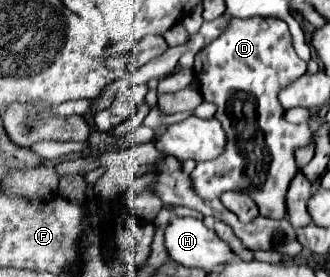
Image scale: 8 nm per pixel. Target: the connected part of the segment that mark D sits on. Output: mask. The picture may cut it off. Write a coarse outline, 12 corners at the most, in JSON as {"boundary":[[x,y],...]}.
{"boundary":[[231,18],[195,54],[223,154],[191,172],[203,200],[247,190],[285,218],[309,124],[277,98],[307,72],[287,24]]}

